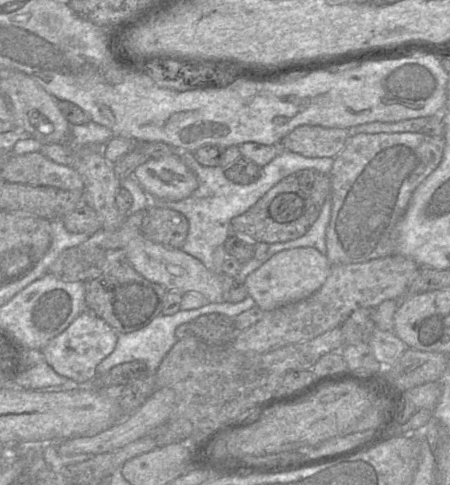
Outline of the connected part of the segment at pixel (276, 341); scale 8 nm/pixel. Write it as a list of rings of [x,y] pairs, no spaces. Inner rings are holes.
[[[397,254],[367,262],[333,265],[326,282],[318,291],[306,299],[265,311],[263,317],[257,323],[246,330],[240,331],[234,345],[240,344],[243,350],[261,354],[314,339],[341,326],[350,314],[359,308],[376,308],[385,300],[404,298],[407,289],[416,279],[420,269],[421,267],[412,259]]]

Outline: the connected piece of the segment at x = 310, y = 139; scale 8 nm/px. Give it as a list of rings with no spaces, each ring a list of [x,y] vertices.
[[[302,125],[288,133],[279,146],[309,158],[334,158],[342,151],[350,135],[344,128]]]

